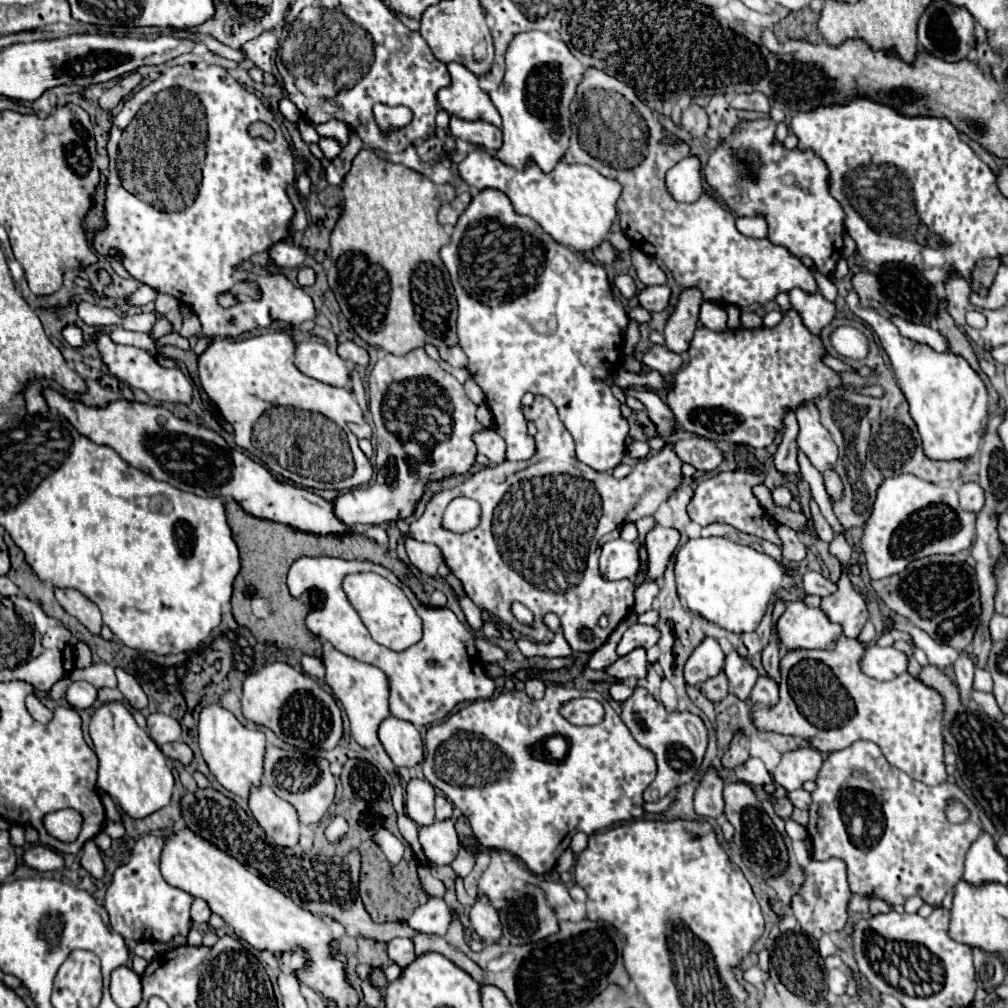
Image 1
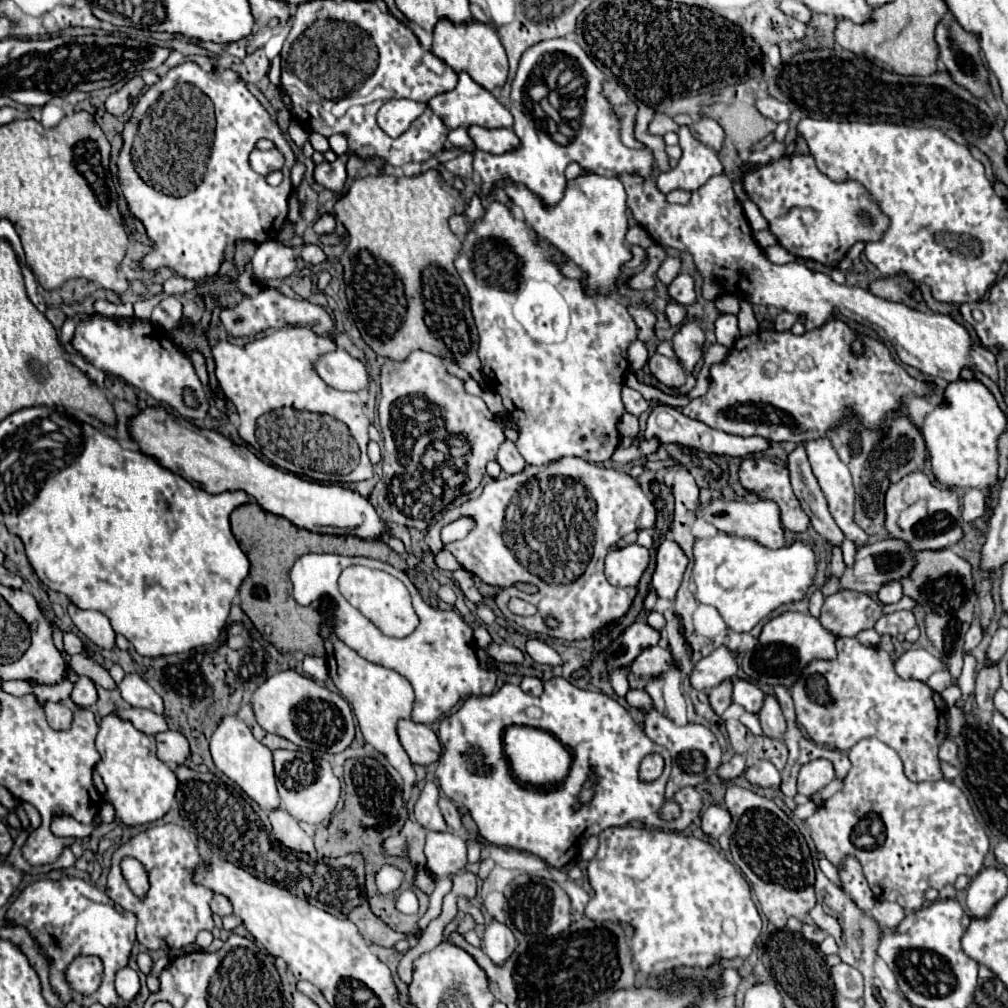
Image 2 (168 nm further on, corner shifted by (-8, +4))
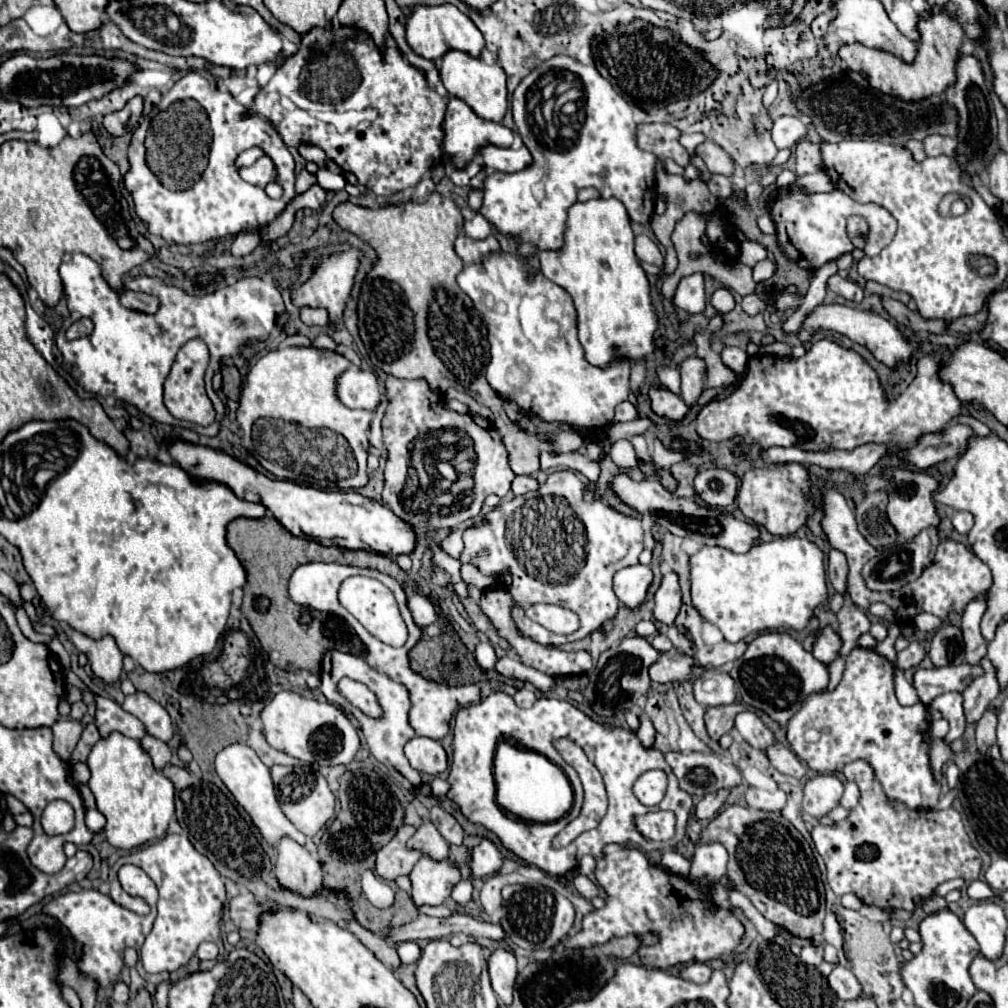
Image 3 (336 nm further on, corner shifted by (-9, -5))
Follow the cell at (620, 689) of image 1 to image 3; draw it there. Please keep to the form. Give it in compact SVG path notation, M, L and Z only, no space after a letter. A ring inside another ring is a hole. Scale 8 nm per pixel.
M645 713L639 715L639 721L641 721L641 725L639 725L639 729L637 729L637 737L641 739L641 743L643 743L645 747L651 747L651 745L653 745L653 739L655 739L655 727L653 727L651 719L649 719Z

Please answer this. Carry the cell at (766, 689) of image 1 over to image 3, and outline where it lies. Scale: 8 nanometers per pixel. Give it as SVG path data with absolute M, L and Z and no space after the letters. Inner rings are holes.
M775 741L775 745L767 747L767 757L773 763L773 767L785 775L791 775L797 779L801 779L805 775L805 769L803 769L801 761L797 759L797 755L789 747L781 745L779 741Z

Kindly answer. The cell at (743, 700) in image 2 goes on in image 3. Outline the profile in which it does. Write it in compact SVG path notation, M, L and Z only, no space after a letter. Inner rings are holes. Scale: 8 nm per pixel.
M741 711L741 713L737 713L737 717L735 717L735 729L741 733L741 737L749 745L753 745L753 747L757 747L761 751L765 751L765 747L775 741L771 729L753 711Z

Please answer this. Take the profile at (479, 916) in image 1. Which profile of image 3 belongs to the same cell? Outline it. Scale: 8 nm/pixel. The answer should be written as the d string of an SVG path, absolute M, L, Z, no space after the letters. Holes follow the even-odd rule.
M499 947L491 951L489 957L489 975L493 991L499 997L499 1003L511 1003L513 999L513 987L517 977L517 959L511 951Z

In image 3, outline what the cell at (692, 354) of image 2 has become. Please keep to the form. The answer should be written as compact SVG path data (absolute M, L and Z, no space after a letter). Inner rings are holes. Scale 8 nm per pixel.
M687 357L679 365L681 371L681 397L687 405L693 405L705 389L705 361L699 357Z

